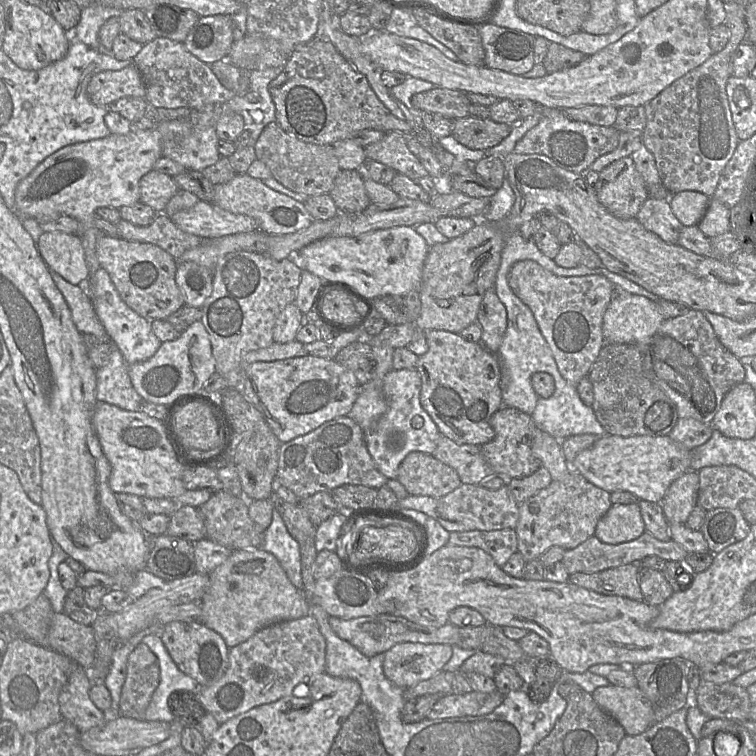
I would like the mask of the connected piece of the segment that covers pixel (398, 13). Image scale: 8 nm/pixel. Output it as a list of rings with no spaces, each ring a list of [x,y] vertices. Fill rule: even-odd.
[[[392,9],[392,14],[385,27],[385,31],[401,37],[412,38],[425,42],[439,50],[449,60],[459,61],[457,56],[450,49],[433,38],[416,23],[412,12]]]

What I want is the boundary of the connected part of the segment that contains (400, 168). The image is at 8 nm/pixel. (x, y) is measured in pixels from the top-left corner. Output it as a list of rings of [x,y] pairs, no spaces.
[[[387,132],[378,142],[364,147],[366,159],[374,160],[416,181],[428,176],[417,156],[407,148],[407,137],[398,132]]]

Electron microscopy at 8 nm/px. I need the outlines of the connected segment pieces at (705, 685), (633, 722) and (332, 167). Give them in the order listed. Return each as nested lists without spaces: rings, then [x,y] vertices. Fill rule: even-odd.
[[[701,680],[696,690],[696,704],[710,718],[745,721],[752,702],[746,688],[733,682],[715,684]]]
[[[602,686],[596,688],[592,696],[597,705],[624,728],[627,735],[641,734],[654,724],[650,702],[637,686]]]
[[[276,121],[269,123],[255,142],[255,153],[280,184],[305,196],[329,194],[341,171],[334,146],[321,146],[298,140],[286,133]]]

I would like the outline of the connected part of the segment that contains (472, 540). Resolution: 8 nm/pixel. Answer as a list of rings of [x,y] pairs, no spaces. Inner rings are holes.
[[[515,529],[450,532],[448,544],[481,548],[500,567],[518,551],[518,538]]]

